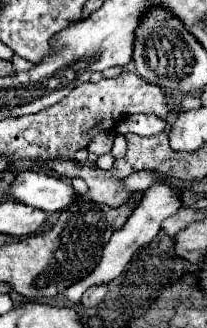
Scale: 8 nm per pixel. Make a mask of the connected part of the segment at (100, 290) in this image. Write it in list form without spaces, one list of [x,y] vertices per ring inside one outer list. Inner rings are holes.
[[[95,285],[95,287],[89,287],[89,291],[81,297],[81,303],[87,305],[87,307],[93,307],[97,305],[107,293],[107,285]]]

